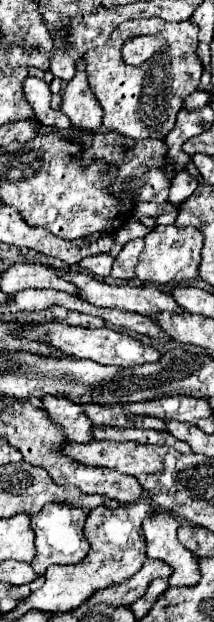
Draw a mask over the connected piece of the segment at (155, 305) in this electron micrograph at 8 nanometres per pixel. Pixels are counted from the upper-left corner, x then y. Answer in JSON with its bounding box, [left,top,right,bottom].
[60,272,184,320]

